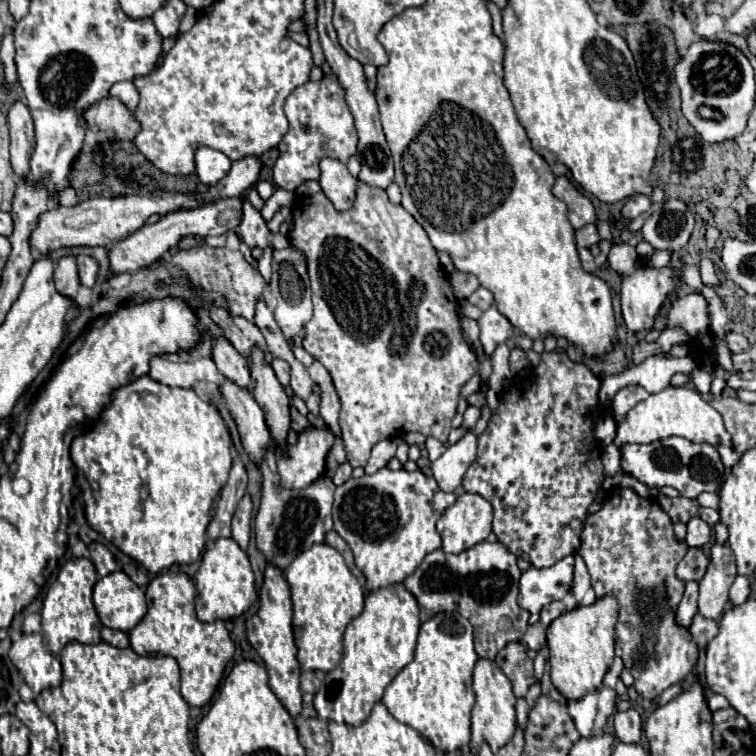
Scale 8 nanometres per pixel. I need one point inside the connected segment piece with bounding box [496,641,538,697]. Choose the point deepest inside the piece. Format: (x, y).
(513, 660)

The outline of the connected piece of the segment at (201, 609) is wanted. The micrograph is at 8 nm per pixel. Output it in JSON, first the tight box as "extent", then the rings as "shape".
{"extent":[196,539,256,623],"shape":[[[216,539],[202,557],[200,569],[196,573],[196,615],[200,621],[212,623],[216,619],[228,621],[254,605],[256,589],[254,589],[254,573],[246,553],[232,539]]]}

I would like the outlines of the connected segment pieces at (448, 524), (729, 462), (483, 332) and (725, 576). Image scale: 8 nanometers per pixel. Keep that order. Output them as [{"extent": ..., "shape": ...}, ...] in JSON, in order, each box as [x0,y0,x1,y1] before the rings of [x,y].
[{"extent":[436,491,494,553],"shape":[[[466,491],[460,493],[456,503],[450,505],[442,513],[442,517],[438,519],[438,525],[436,525],[436,529],[442,537],[442,549],[446,553],[460,553],[464,549],[470,549],[476,543],[484,541],[492,531],[492,517],[494,517],[492,505],[488,501],[484,501],[484,497],[474,495],[474,493],[466,493]]]},{"extent":[718,447,740,469],"shape":[[[718,447],[718,453],[720,453],[720,457],[722,457],[722,463],[724,463],[724,467],[726,469],[732,469],[732,465],[736,465],[736,461],[740,459],[740,455],[734,451],[734,449],[730,449],[730,447]]]},{"extent":[478,305,514,357],"shape":[[[496,305],[488,307],[482,317],[478,319],[478,325],[480,325],[480,341],[482,341],[482,347],[484,347],[484,353],[490,357],[492,351],[496,349],[498,343],[504,343],[508,341],[512,335],[514,335],[514,327],[512,323],[502,315],[498,313]]]},{"extent":[698,543,736,621],"shape":[[[714,543],[708,571],[700,581],[698,613],[702,617],[720,621],[724,607],[728,603],[728,589],[734,577],[736,577],[736,561],[732,551],[722,543]]]}]

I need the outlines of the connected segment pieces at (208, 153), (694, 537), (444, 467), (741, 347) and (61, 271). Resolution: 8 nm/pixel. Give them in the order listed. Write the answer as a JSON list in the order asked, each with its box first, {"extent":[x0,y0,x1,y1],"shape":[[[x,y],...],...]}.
[{"extent":[194,147,232,185],"shape":[[[198,147],[194,161],[196,161],[196,175],[200,173],[200,181],[206,185],[216,185],[230,171],[232,165],[232,161],[224,153],[210,147]]]},{"extent":[686,517,710,547],"shape":[[[694,517],[688,521],[688,535],[686,535],[686,543],[690,547],[702,547],[704,543],[708,543],[710,539],[710,525],[706,521],[702,521],[700,517]]]},{"extent":[430,431,476,493],"shape":[[[468,431],[458,443],[448,445],[446,451],[430,465],[436,483],[442,491],[454,493],[462,487],[468,465],[476,461],[476,435]]]},{"extent":[726,331,750,353],"shape":[[[730,331],[730,333],[726,333],[726,345],[728,345],[728,349],[732,353],[740,353],[740,351],[746,351],[750,343],[748,343],[748,339],[744,335]]]},{"extent":[54,257,80,299],"shape":[[[62,257],[58,261],[58,267],[54,269],[54,283],[56,283],[58,293],[64,293],[64,297],[68,299],[76,297],[80,283],[78,283],[78,271],[76,271],[74,257]]]}]

